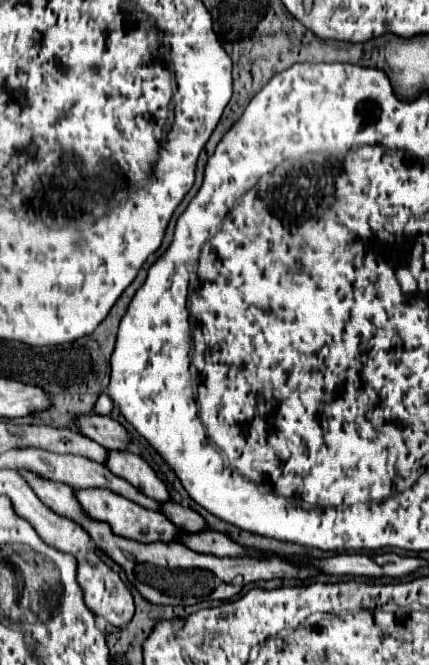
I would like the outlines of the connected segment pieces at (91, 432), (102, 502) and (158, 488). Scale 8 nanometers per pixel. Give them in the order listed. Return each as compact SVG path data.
M86 413L86 415L82 415L82 419L78 417L76 423L78 423L78 431L84 437L94 439L102 447L106 447L106 449L126 449L124 441L128 441L128 433L112 417Z
M74 489L74 497L78 499L82 511L90 519L110 525L112 533L118 537L140 541L140 543L154 543L154 541L174 541L174 537L180 533L180 529L174 527L162 513L140 507L138 503L132 503L130 499L114 495L108 489Z
M108 451L106 467L154 501L168 501L166 485L156 477L156 473L140 455L130 451Z

